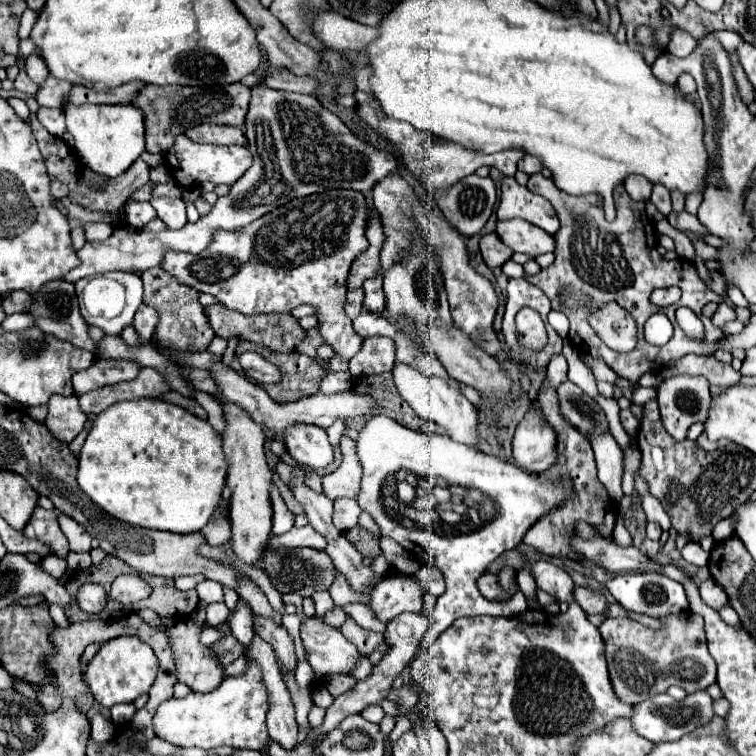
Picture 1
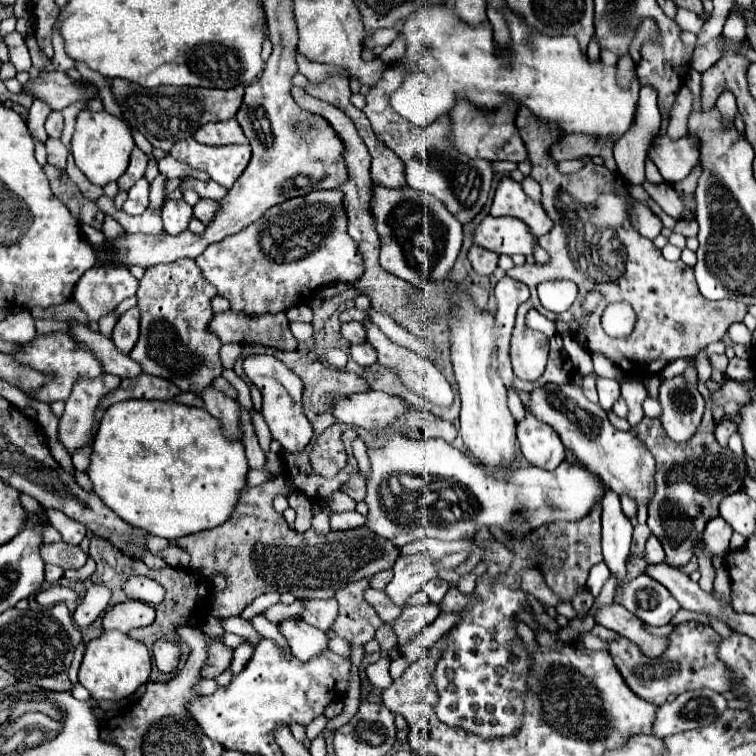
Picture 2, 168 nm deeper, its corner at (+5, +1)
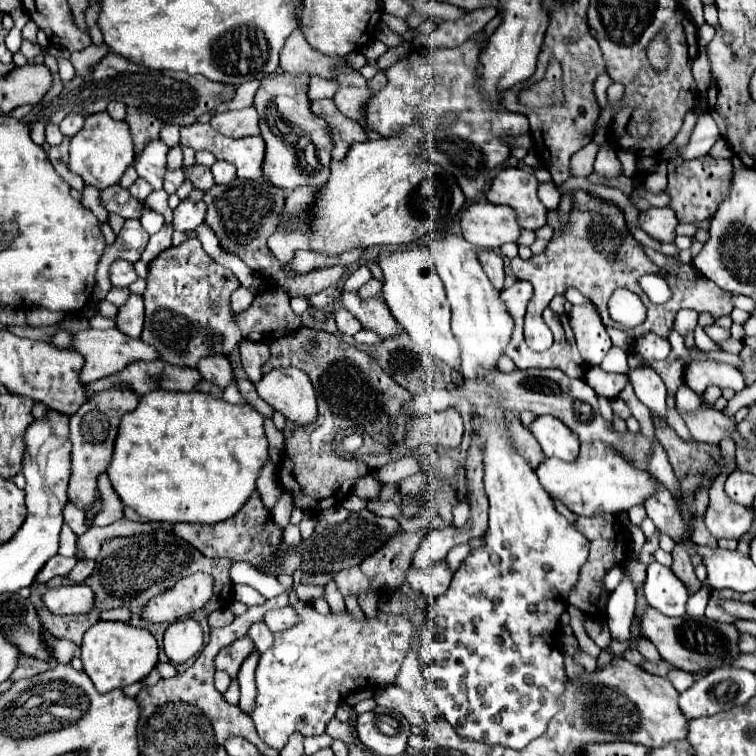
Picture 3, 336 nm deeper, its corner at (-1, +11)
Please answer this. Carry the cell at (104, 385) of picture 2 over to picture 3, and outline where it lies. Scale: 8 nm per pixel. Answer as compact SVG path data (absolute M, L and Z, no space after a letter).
M111 388L105 392L97 392L87 400L73 416L71 416L71 444L73 444L73 472L69 482L69 502L79 508L93 506L97 500L97 478L107 472L111 462L111 452L115 446L115 436L119 430L119 420L123 414L135 410L139 404L139 396L129 388Z

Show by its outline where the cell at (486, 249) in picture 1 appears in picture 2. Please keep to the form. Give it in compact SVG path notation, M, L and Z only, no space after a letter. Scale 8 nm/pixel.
M471 246L469 250L469 260L471 260L471 266L475 268L477 274L493 274L493 270L497 268L497 260L499 260L499 254L493 254L491 250L485 250L481 246Z

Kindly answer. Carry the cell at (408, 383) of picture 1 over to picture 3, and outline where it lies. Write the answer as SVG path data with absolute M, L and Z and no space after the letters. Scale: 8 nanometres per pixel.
M341 292L341 302L343 308L349 310L365 328L375 330L383 338L393 338L401 330L397 328L395 318L391 316L387 304L381 298L359 298L357 292Z

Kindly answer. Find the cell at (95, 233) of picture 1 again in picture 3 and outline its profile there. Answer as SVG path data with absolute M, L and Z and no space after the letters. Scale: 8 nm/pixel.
M111 186L101 190L101 204L105 206L107 212L115 212L123 218L139 218L139 212L143 212L145 202L139 202L137 198L133 198L129 194L129 190L121 188L121 186Z

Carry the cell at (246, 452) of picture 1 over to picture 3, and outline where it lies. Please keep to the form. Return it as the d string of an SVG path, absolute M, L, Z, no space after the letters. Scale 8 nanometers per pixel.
M211 354L211 356L205 356L203 360L199 360L197 370L201 372L201 376L205 380L209 380L221 388L227 388L227 384L233 378L233 370L231 370L229 360L219 354Z

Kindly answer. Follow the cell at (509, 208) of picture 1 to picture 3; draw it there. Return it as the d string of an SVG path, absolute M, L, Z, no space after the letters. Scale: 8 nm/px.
M503 168L491 182L485 194L491 204L511 206L517 214L519 226L537 230L547 222L547 208L537 198L537 178L525 168Z

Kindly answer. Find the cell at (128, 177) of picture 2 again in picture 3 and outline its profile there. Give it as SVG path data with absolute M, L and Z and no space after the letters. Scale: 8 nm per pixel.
M127 106L125 122L131 130L135 152L141 152L147 140L153 140L155 136L159 136L159 130L163 128L163 124L159 124L159 120L155 120L151 114L139 112L139 108L131 108L131 106Z

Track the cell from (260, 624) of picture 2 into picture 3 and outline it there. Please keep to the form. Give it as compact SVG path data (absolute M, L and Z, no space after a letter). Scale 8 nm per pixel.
M235 584L233 586L233 594L235 594L235 600L247 604L247 606L259 606L265 602L265 598L251 586L243 586L243 584Z

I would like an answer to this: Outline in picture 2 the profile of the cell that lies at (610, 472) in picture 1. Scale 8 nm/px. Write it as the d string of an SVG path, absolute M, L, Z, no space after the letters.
M607 488L603 498L603 556L609 570L617 576L617 584L621 584L625 576L631 534L633 526L621 510L619 494L613 494Z

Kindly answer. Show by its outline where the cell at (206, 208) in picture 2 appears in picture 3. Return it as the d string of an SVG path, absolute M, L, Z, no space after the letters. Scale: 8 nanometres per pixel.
M233 180L231 184L219 184L213 186L203 202L207 204L207 218L205 224L215 232L219 238L219 246L229 252L239 256L251 270L261 272L267 280L274 282L277 287L287 292L289 296L305 296L309 298L311 294L317 294L325 290L327 286L339 282L345 276L343 266L327 266L327 268L315 268L305 274L292 272L290 268L281 266L275 256L271 256L267 248L267 238L275 232L279 224L279 216L285 206L285 190L275 188L273 184L269 186L267 180Z

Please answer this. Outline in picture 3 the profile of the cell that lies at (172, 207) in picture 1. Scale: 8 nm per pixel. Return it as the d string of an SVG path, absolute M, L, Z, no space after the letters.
M181 200L181 204L173 210L173 226L175 230L183 232L193 232L199 224L205 220L205 202L191 202L191 200Z

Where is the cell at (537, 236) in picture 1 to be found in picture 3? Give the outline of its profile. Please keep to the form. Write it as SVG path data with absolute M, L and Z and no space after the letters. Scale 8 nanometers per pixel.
M477 200L463 210L461 232L477 248L497 250L505 242L517 242L521 228L513 208Z

